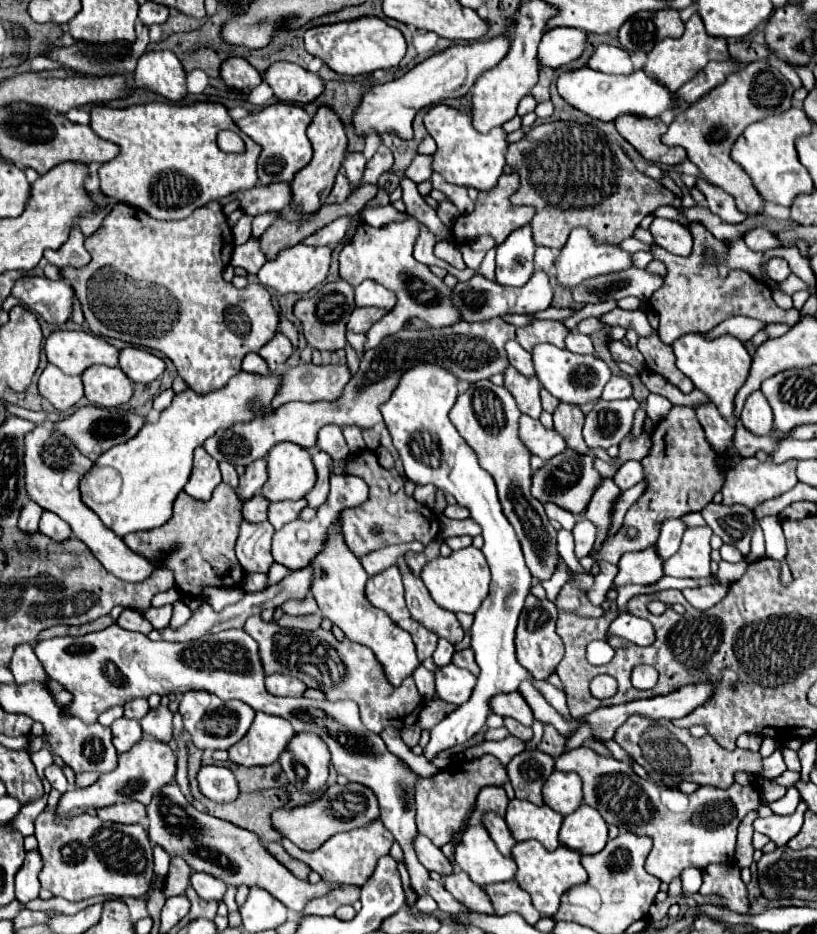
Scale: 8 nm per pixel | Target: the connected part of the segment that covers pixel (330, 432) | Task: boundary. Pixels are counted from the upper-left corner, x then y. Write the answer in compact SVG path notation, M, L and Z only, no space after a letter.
M327 424L319 430L317 436L317 450L325 450L329 454L333 454L333 460L341 460L345 458L345 438L341 434L341 428L335 424Z

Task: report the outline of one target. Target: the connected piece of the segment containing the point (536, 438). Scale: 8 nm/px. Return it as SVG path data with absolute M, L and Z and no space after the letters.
M527 414L521 416L519 438L527 446L527 450L533 456L539 456L543 462L551 460L553 456L557 456L559 452L563 452L567 448L565 440L555 430L543 428L543 424L539 420L533 420Z

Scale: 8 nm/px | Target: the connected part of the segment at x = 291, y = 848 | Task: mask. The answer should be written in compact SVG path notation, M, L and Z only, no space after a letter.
M371 822L371 826L361 826L357 830L351 830L347 834L335 834L333 838L329 838L321 848L317 848L315 852L301 852L299 846L291 844L291 840L283 838L281 846L297 860L309 864L315 872L321 874L321 878L325 882L337 882L337 884L359 884L363 886L367 882L367 878L373 874L375 864L381 856L389 854L389 848L393 844L393 836L391 832L387 832L387 828L381 822Z

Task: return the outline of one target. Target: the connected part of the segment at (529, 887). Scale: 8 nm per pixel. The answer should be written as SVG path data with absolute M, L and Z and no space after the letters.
M537 840L517 842L515 848L513 848L513 860L515 860L517 868L519 868L517 874L515 874L517 884L531 894L533 906L543 916L549 916L549 918L559 910L561 896L569 888L587 882L587 870L581 866L581 854L571 850L571 848L565 848L565 846L559 846L555 852L549 852Z

